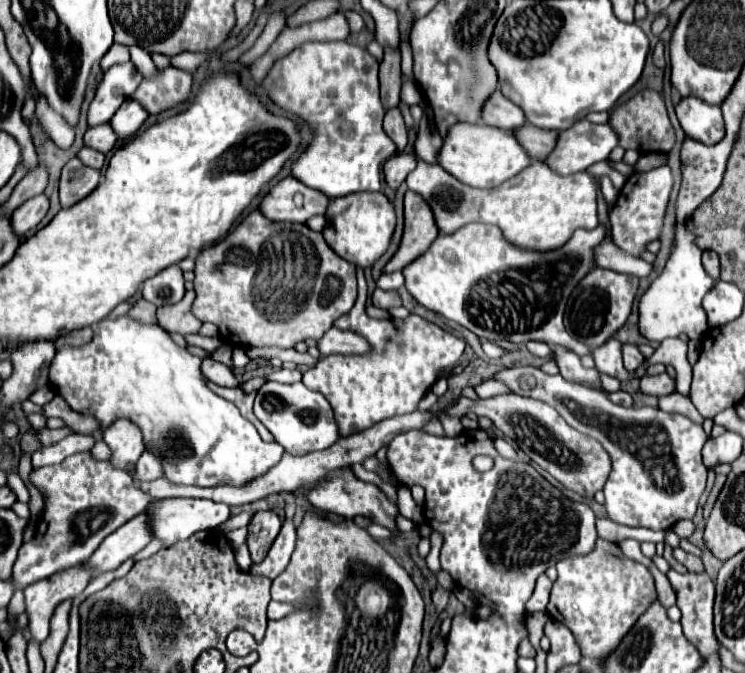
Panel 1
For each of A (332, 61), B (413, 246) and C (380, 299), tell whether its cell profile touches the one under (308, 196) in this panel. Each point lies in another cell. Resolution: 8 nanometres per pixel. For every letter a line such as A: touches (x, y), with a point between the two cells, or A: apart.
A: touches (311, 186)
B: apart
C: apart

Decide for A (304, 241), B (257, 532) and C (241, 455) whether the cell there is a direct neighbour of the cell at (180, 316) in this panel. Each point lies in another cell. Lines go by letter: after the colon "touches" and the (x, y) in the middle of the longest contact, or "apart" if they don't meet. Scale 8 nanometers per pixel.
A: touches (194, 314)
B: apart
C: touches (163, 328)

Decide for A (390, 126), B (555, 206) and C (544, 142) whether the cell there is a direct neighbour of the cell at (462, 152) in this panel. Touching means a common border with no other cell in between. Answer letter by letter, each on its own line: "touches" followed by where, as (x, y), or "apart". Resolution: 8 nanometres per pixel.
A: apart
B: touches (481, 188)
C: touches (523, 146)

